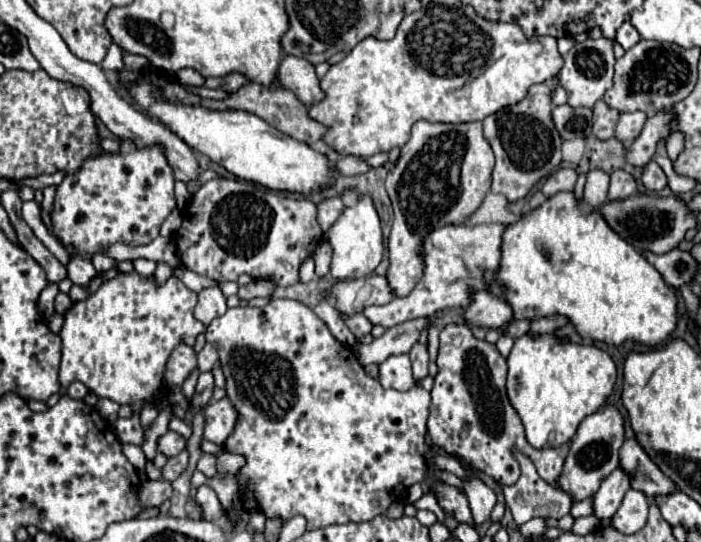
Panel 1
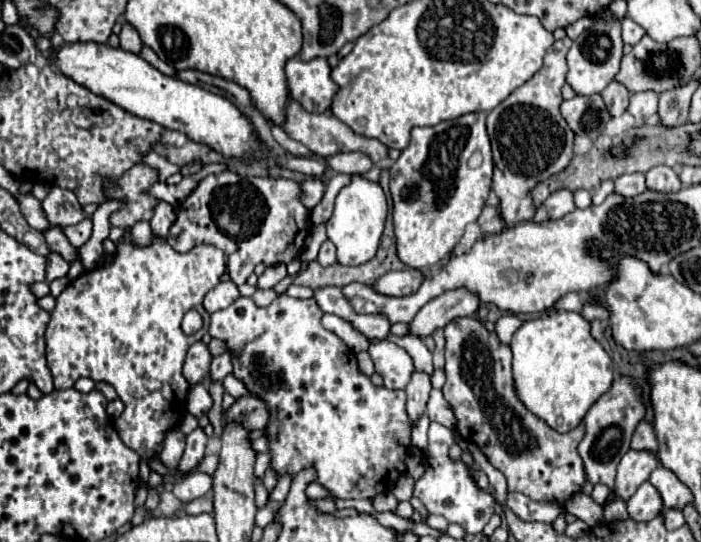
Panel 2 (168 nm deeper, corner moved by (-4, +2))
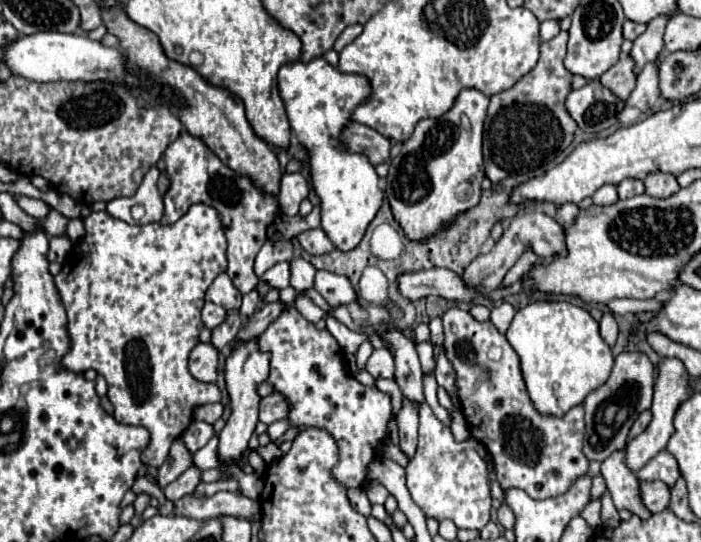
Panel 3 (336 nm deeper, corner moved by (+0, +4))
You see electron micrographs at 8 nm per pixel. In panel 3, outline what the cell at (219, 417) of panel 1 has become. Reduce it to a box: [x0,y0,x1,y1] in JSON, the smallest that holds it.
[259,393,289,425]

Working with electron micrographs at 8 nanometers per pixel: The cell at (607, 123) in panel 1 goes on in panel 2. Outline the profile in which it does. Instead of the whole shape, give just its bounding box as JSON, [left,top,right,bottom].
[601,81,629,117]

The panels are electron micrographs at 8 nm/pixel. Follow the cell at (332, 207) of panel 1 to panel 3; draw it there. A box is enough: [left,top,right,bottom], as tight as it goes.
[279,173,309,217]

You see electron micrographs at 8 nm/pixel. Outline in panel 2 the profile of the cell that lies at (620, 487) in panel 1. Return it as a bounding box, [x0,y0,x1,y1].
[615,451,659,499]

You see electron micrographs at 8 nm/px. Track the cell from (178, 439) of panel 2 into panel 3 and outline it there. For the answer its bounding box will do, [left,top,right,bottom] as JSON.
[159,439,193,487]

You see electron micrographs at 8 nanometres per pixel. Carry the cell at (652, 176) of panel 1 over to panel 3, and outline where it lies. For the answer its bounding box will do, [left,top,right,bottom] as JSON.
[645,171,679,197]

